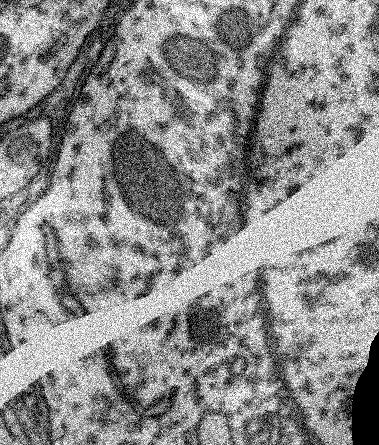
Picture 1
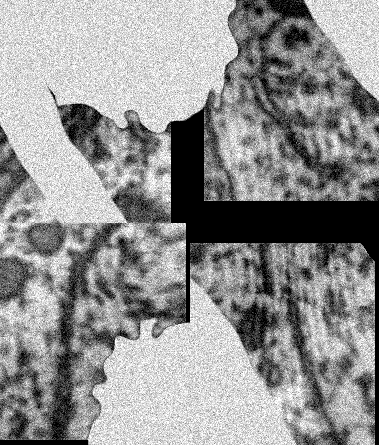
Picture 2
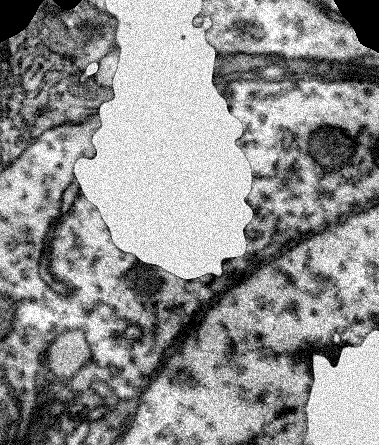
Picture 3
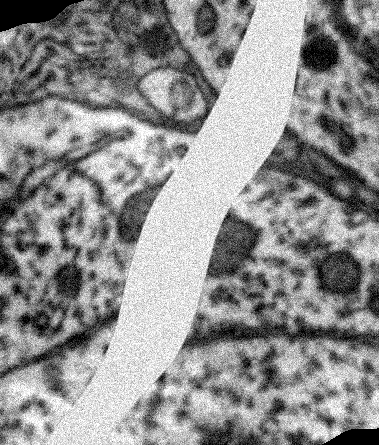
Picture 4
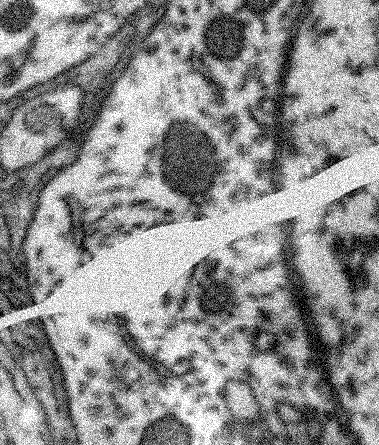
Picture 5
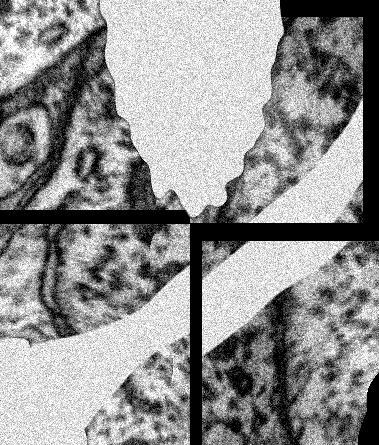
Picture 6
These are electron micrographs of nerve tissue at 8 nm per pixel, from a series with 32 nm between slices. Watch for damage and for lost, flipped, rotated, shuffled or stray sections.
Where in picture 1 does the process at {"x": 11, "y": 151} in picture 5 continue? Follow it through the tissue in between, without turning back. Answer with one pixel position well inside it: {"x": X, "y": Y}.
{"x": 19, "y": 159}

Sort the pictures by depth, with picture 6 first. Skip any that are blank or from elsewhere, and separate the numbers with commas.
6, 2, 4, 3, 1, 5

